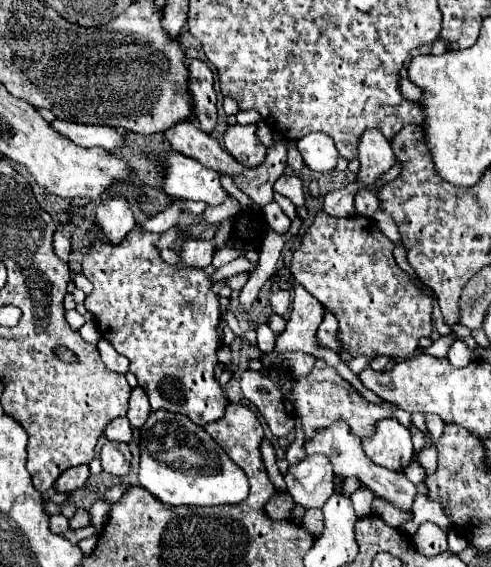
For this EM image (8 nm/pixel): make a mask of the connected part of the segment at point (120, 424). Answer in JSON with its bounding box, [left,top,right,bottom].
[104,417,132,443]

